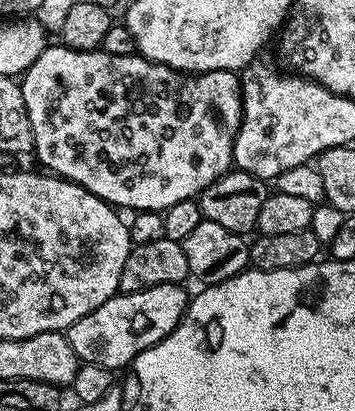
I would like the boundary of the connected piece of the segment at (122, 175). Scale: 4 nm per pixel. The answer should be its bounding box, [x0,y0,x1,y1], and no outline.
[21,43,243,210]

